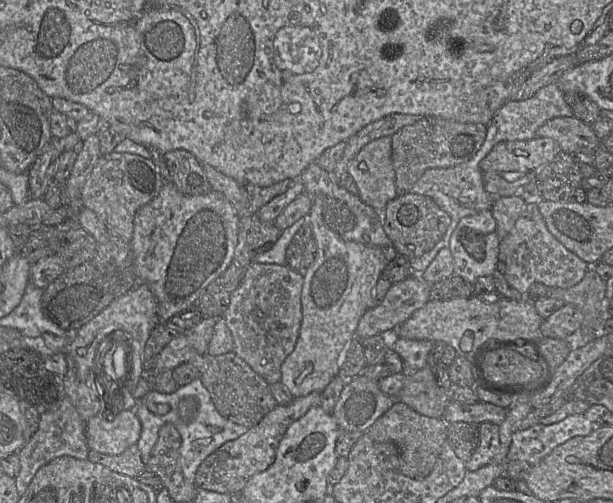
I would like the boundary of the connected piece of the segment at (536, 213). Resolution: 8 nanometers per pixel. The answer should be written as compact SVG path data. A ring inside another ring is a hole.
M526 202L513 228L500 241L497 270L510 286L526 297L534 282L541 282L551 288L570 288L583 279L587 269L588 263L568 250L547 229L537 202Z

